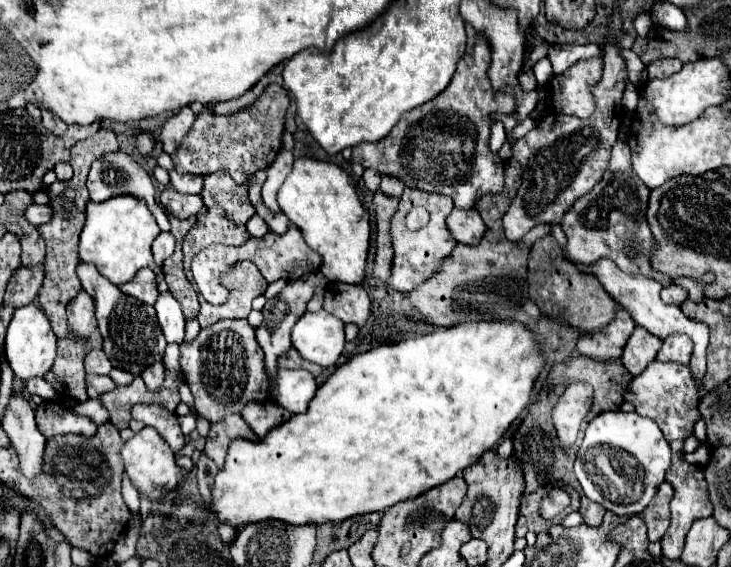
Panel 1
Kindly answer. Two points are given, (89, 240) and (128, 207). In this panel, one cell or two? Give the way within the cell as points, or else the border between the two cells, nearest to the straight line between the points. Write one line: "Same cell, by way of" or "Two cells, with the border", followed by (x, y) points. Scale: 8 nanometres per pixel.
Same cell, by way of (106, 215)

